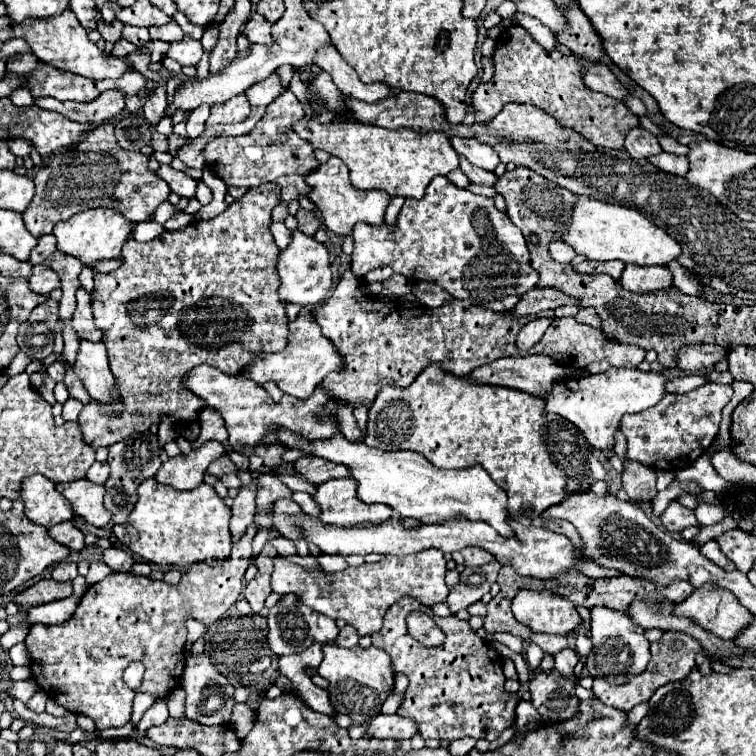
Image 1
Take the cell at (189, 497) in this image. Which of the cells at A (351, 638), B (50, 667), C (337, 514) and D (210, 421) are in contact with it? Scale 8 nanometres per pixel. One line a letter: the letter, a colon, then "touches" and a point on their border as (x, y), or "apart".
A: apart
B: touches (210, 564)
C: apart
D: apart

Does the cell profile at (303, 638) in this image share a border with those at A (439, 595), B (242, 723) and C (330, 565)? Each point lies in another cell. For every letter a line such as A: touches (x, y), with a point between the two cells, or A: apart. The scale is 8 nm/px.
A: touches (309, 606)
B: apart
C: apart

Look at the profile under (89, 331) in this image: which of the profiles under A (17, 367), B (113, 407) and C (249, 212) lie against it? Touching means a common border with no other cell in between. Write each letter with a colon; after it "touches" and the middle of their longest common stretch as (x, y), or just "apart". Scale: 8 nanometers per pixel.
A: apart
B: touches (91, 340)
C: touches (93, 320)

